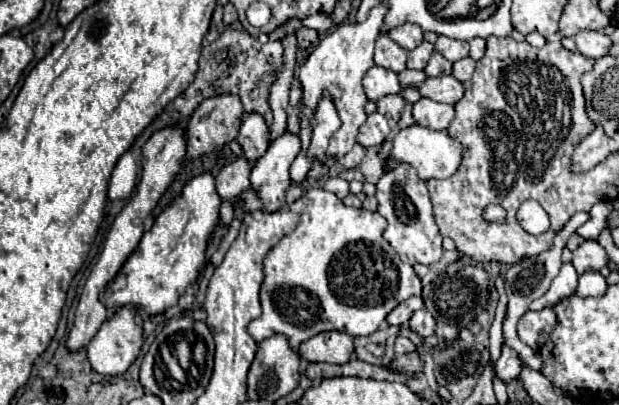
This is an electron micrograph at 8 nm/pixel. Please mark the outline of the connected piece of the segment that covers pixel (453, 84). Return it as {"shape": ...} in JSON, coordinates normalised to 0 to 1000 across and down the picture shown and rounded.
{"shape":[[[706,188],[706,193],[690,193],[677,217],[677,232],[703,252],[735,257],[738,247],[748,242],[748,212],[732,188]]]}

